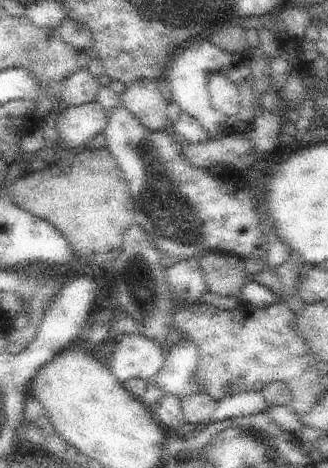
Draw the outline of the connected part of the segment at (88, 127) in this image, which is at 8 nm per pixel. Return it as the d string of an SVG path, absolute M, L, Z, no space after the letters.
M97 100L57 111L60 142L67 149L84 149L92 138L106 130L109 115Z

